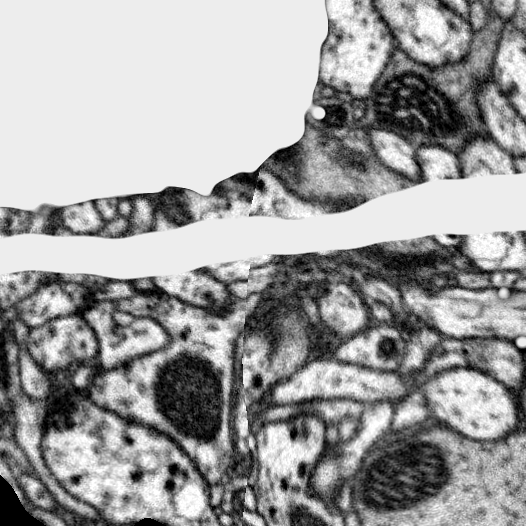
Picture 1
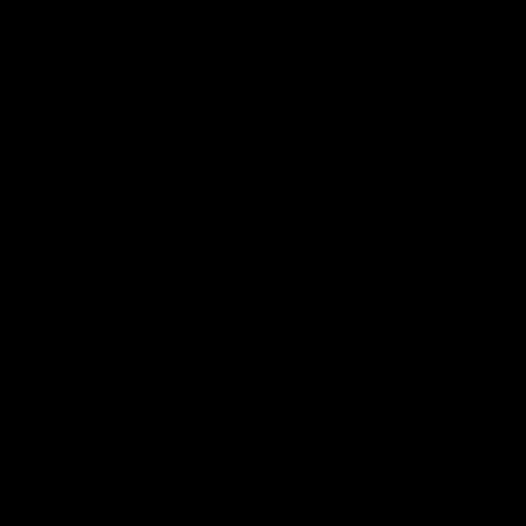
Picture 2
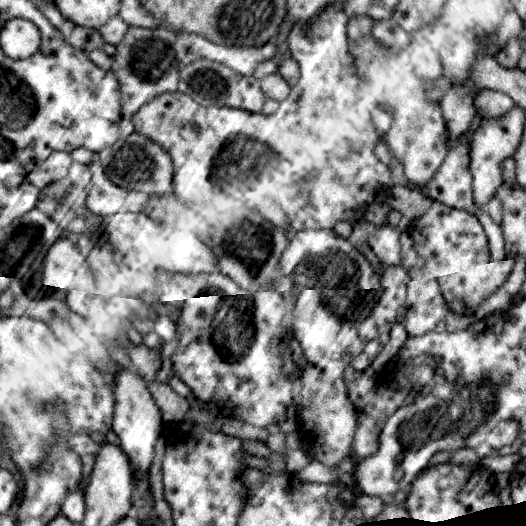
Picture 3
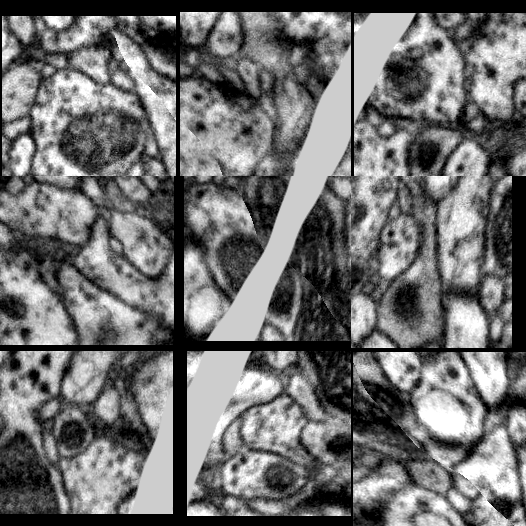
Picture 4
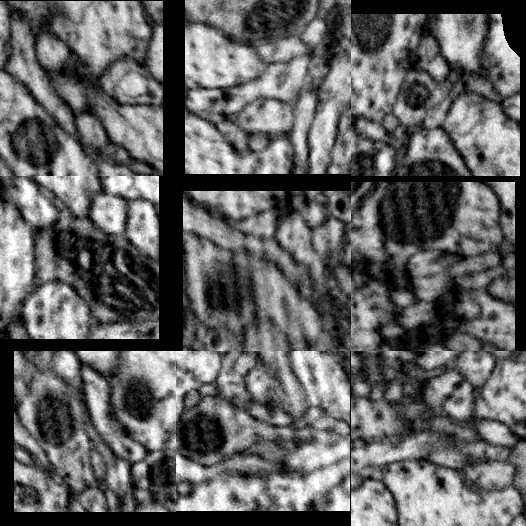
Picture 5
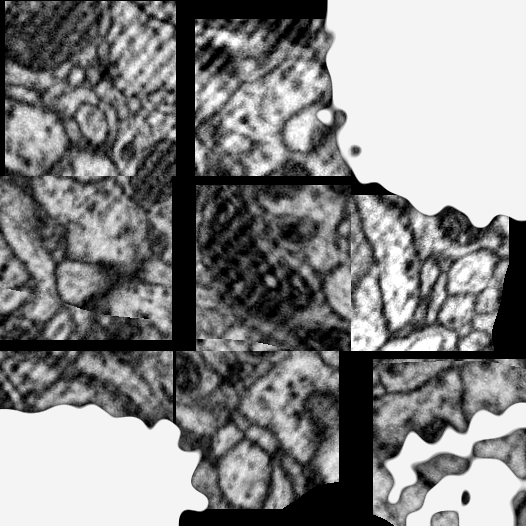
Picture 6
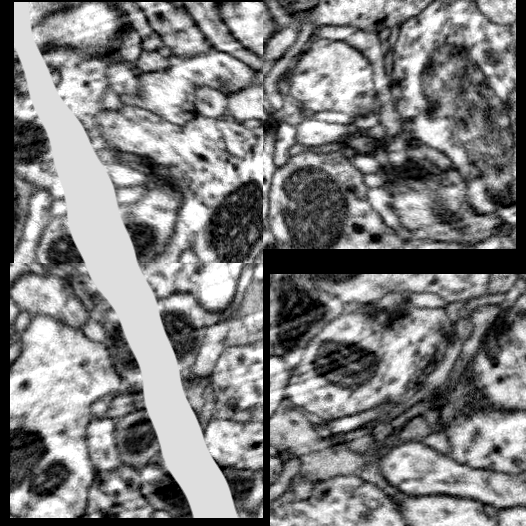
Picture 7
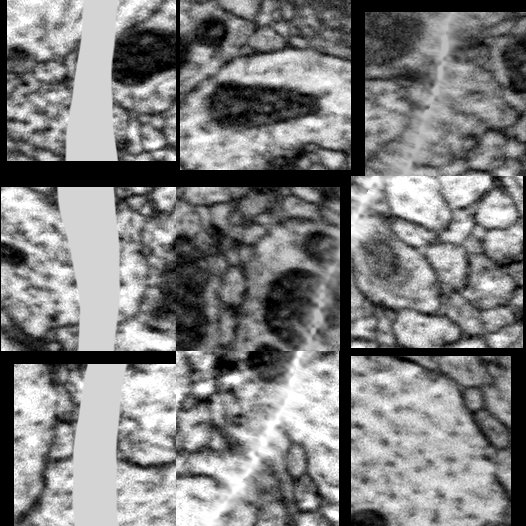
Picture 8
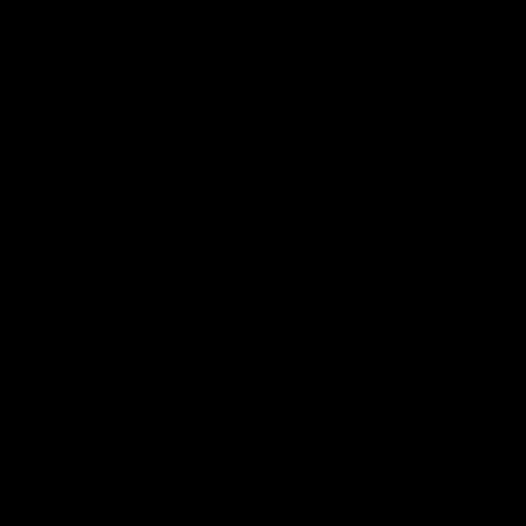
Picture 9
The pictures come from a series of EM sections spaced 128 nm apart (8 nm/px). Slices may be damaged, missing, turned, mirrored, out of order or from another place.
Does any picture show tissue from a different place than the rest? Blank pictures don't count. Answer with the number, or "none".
8

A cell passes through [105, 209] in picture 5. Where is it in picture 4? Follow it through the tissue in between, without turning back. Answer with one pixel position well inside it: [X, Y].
[399, 363]

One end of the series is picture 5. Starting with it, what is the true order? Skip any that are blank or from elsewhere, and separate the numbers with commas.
5, 1, 4, 6, 7, 3

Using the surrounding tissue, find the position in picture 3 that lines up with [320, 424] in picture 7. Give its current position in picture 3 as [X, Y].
[164, 323]

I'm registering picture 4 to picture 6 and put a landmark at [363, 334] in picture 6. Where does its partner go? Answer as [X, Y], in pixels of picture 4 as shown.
[456, 381]

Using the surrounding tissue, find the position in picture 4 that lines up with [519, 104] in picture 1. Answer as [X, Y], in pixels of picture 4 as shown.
[510, 393]

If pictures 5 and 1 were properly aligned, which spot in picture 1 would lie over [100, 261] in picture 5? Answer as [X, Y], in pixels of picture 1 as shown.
[437, 118]

